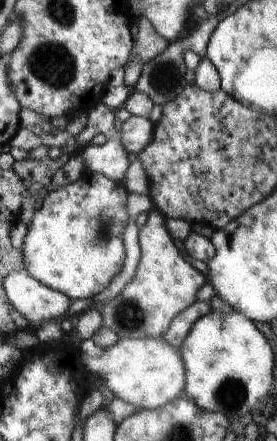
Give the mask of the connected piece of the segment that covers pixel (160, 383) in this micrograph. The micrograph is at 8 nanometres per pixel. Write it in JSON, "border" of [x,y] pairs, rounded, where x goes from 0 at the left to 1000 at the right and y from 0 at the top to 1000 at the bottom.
{"border":[[[585,766],[426,769],[397,789],[365,791],[336,771],[307,771],[292,785],[292,812],[318,857],[339,848],[361,857],[365,882],[394,902],[440,902],[491,932],[563,930],[657,898],[668,878],[661,810]]]}

